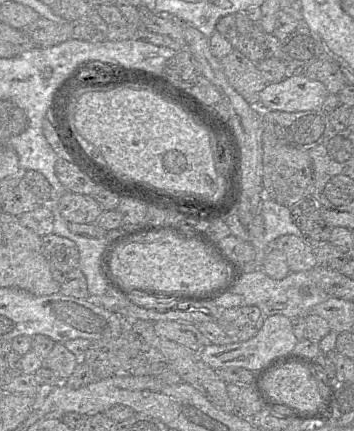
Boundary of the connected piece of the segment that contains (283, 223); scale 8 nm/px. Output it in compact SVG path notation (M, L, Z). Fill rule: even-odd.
M264 196L260 204L260 214L264 220L264 235L267 244L273 245L275 240L283 235L302 237L300 229L292 220L290 208Z

